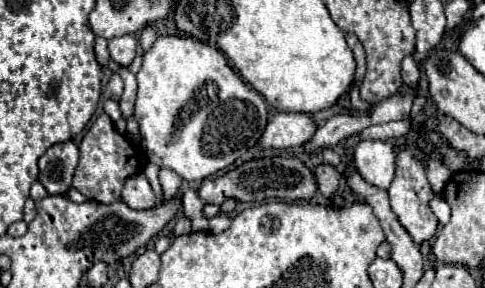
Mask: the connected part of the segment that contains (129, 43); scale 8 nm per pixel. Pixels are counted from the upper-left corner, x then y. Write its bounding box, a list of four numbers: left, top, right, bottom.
[109,35,137,67]

